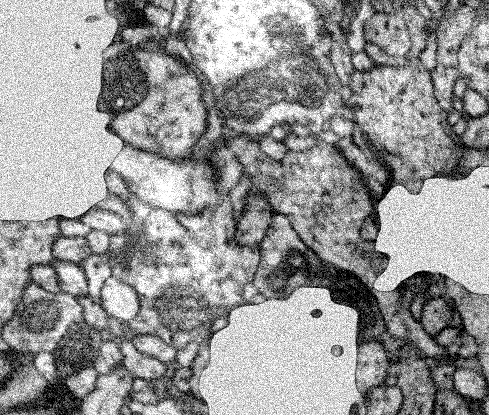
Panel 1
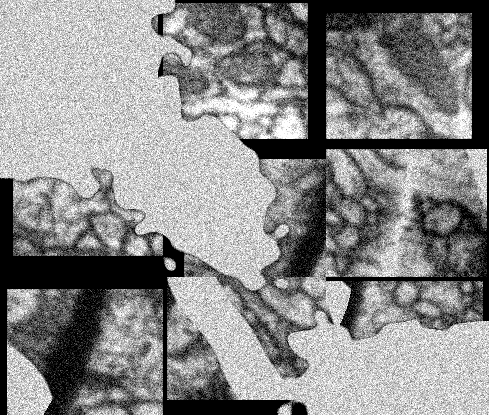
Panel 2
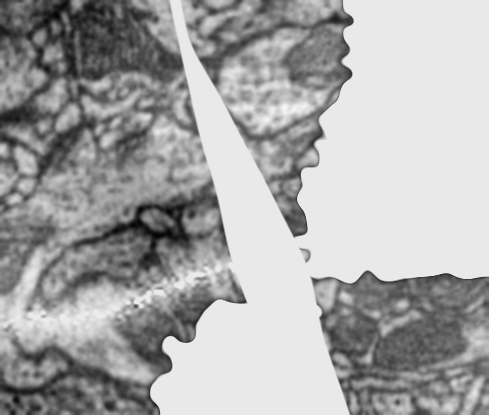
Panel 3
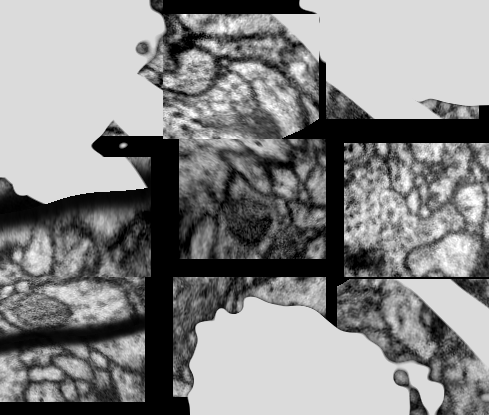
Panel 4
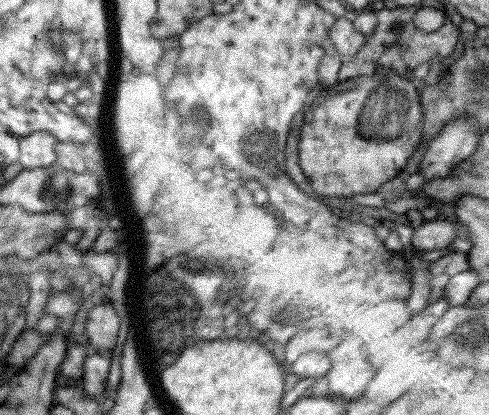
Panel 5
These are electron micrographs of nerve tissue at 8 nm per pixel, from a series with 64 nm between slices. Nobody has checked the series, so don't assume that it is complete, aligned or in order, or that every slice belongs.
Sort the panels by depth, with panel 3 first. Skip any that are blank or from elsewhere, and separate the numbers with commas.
3, 2, 4, 1, 5

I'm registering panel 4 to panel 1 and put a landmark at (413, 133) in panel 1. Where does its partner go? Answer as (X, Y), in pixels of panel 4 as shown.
(383, 225)

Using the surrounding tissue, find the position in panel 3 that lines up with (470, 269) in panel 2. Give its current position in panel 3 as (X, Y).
(132, 257)

